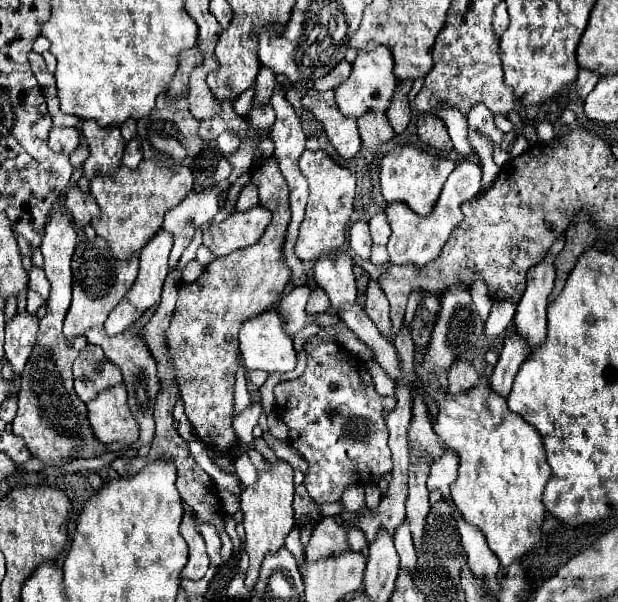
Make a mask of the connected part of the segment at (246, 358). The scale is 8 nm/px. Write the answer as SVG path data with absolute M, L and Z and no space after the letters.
M274 309L264 311L242 323L240 329L240 355L248 371L268 371L268 373L286 373L296 367L296 353L292 347L292 339L282 329L282 319Z

